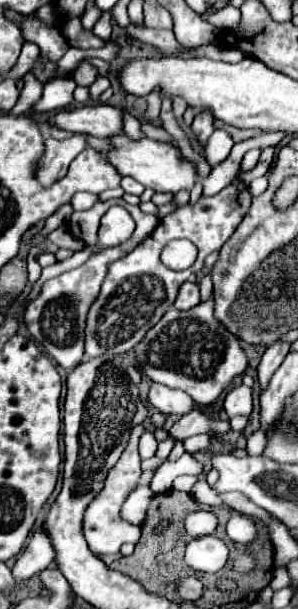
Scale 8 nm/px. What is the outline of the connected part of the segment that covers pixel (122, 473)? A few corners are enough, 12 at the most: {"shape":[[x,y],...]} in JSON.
{"shape":[[129,443],[85,511],[83,535],[95,555],[115,555],[141,531],[121,517],[141,477],[138,443]]}

